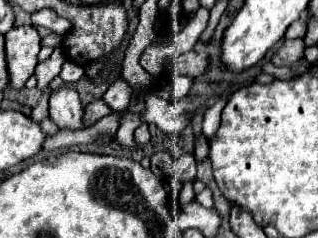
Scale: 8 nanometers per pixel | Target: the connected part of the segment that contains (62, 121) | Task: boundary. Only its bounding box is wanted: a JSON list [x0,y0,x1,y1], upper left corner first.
[49,89,85,129]

